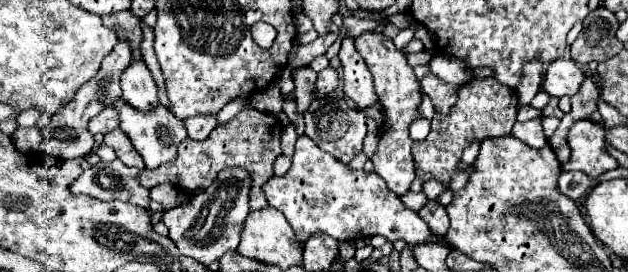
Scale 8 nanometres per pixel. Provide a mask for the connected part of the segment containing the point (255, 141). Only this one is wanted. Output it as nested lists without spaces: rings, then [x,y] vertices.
[[[244,109],[234,119],[230,119],[226,125],[216,127],[212,131],[210,139],[206,139],[204,143],[192,143],[192,139],[186,139],[184,143],[180,143],[178,159],[174,159],[172,163],[166,163],[160,169],[152,169],[152,171],[144,169],[140,173],[140,183],[144,183],[144,187],[148,187],[148,189],[152,189],[152,187],[156,187],[160,183],[172,183],[184,195],[194,197],[194,195],[206,191],[222,169],[226,169],[226,167],[242,167],[252,177],[250,211],[266,209],[268,201],[264,197],[262,185],[270,177],[274,177],[272,165],[274,165],[276,157],[282,155],[280,135],[282,135],[282,127],[280,127],[280,121],[274,115],[260,113],[256,109]]]

